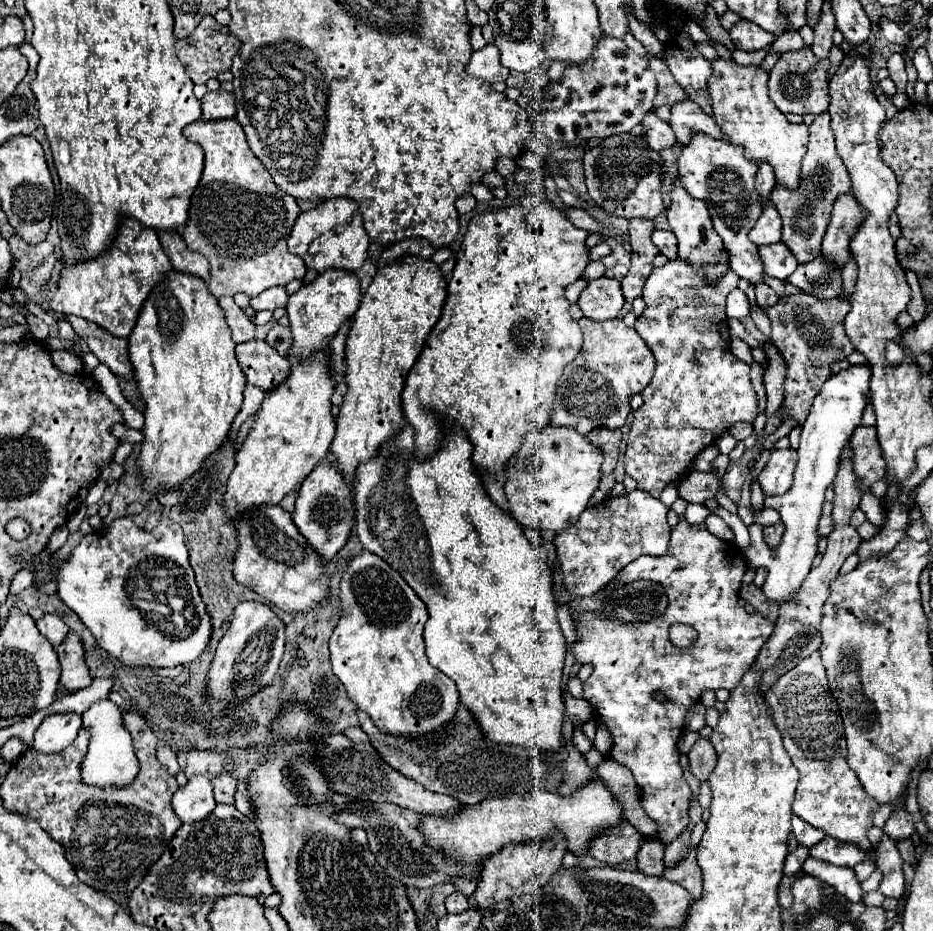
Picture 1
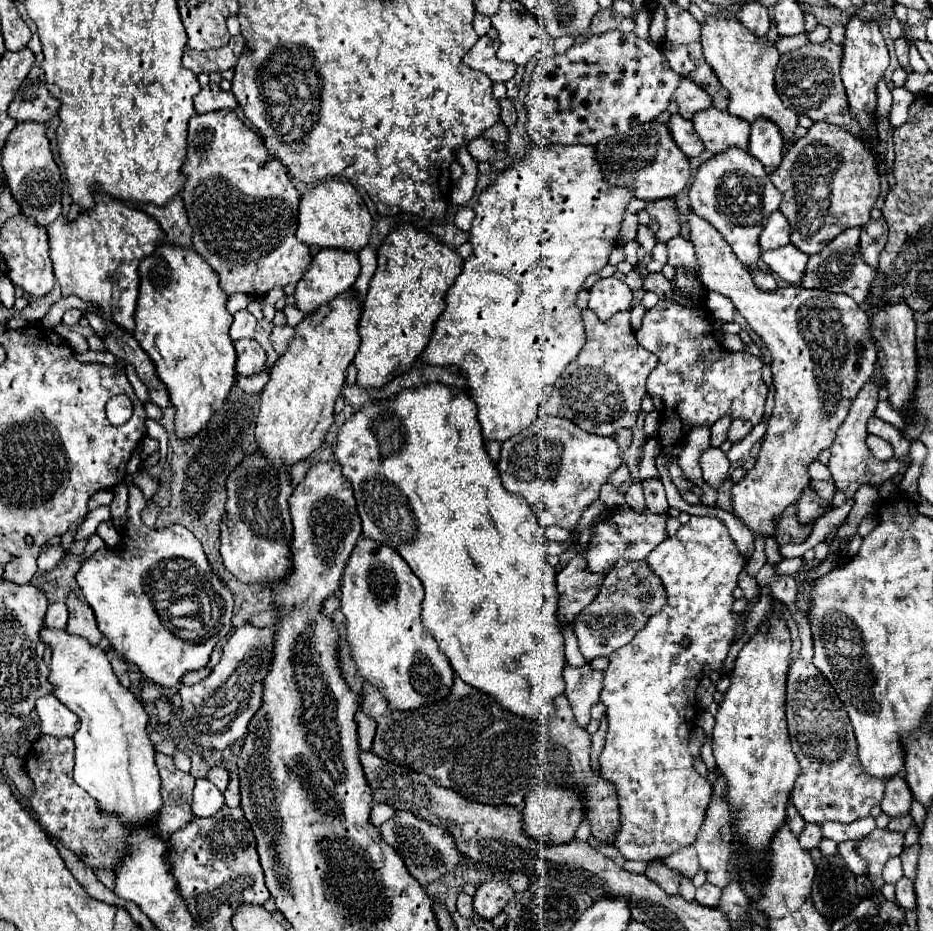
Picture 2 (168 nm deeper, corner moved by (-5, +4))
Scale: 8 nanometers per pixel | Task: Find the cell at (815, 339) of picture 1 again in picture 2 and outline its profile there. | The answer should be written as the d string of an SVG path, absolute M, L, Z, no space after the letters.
M693 211L689 213L689 229L701 265L701 283L709 291L729 297L771 353L775 407L755 467L731 489L731 513L739 517L753 535L773 537L777 519L809 485L807 467L817 461L823 449L833 445L835 431L845 421L851 401L875 369L877 347L869 317L865 309L843 293L815 291L797 285L761 291L755 287L747 267L731 251L729 243Z

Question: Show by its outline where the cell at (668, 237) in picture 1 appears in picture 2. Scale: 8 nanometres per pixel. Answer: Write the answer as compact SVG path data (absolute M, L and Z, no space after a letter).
M673 237L667 241L667 251L669 251L667 263L673 269L685 269L685 271L693 273L695 277L699 277L699 263L697 263L697 255L695 255L691 241L687 241L683 237Z

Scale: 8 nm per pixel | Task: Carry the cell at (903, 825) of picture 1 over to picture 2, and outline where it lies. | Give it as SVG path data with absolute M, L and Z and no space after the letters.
M897 773L893 775L887 783L885 783L885 795L881 801L881 809L889 815L889 817L899 817L903 813L909 813L911 809L911 789L907 787L905 779Z

